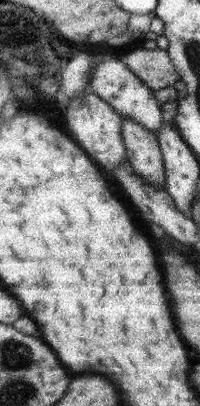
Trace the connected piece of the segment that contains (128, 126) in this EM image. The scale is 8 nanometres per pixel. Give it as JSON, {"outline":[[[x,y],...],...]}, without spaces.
{"outline":[[[122,116],[122,138],[134,174],[146,178],[148,184],[165,190],[164,156],[157,136],[138,122]]]}

